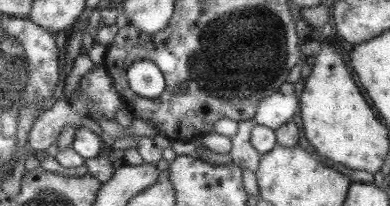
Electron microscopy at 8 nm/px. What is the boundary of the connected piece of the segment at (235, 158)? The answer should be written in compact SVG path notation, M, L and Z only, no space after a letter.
M253 119L237 122L237 128L231 137L231 148L228 153L230 154L230 163L238 166L240 169L246 168L255 173L261 155L249 142L251 129L254 124L255 121Z

